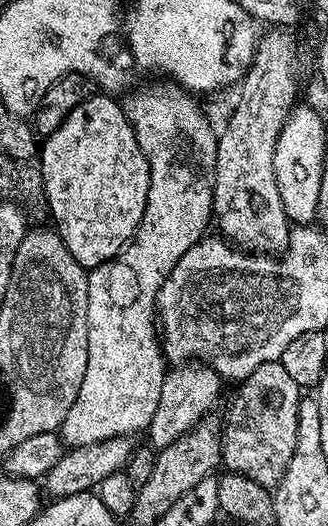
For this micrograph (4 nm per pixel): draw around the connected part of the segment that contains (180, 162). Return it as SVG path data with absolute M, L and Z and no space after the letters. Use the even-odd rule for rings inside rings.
M155 80L152 86L141 86L126 95L125 109L137 136L137 144L141 144L141 152L145 152L145 160L149 164L149 196L141 224L130 242L116 258L90 267L87 276L89 356L85 380L61 427L61 437L71 448L97 444L111 437L135 436L138 430L146 431L150 427L153 412L157 412L157 400L161 400L165 373L163 347L157 333L155 301L161 284L165 284L177 260L181 260L181 256L185 256L193 244L204 238L208 233L207 225L213 222L213 188L219 143L216 127L211 127L210 120L203 115L199 107L200 99L192 91L184 90L179 83Z

